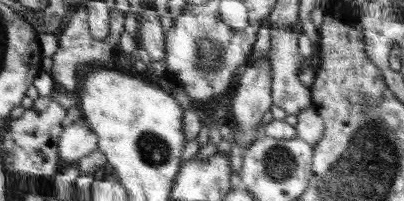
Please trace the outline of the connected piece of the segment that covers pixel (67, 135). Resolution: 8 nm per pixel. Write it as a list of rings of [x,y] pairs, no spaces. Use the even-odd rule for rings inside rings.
[[[79,119],[62,130],[58,148],[60,150],[60,159],[66,167],[71,162],[78,161],[97,149],[98,138],[95,133],[89,130],[87,122]]]

